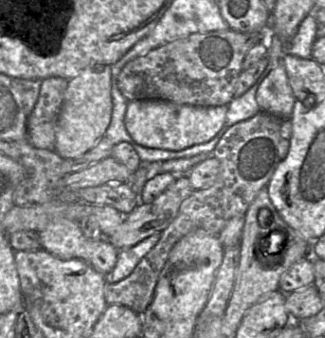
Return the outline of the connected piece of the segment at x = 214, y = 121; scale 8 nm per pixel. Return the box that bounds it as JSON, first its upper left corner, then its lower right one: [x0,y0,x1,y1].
[125,100,228,150]

